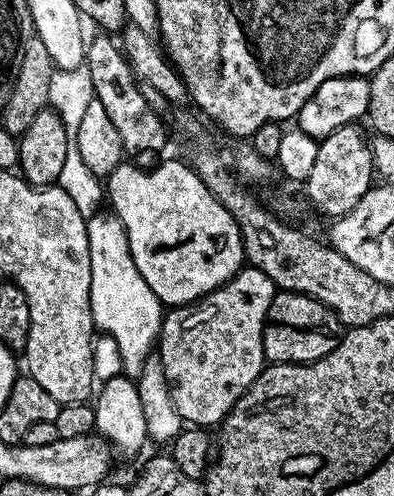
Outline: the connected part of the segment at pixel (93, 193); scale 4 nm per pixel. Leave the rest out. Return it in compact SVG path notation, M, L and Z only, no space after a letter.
M81 66L70 72L55 72L49 90L49 106L64 121L65 132L68 136L67 160L64 161L63 172L60 173L57 186L68 193L68 197L71 197L72 201L75 202L76 209L86 220L92 218L101 210L102 205L100 203L104 201L103 182L85 164L78 147L81 118L84 117L85 110L88 109L88 105L91 104L93 99L92 77L90 71L85 67Z

